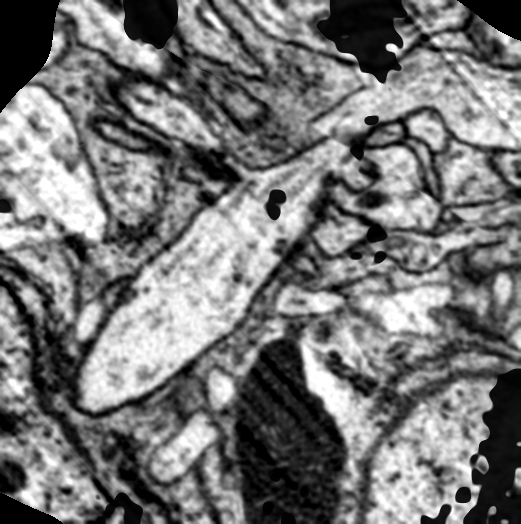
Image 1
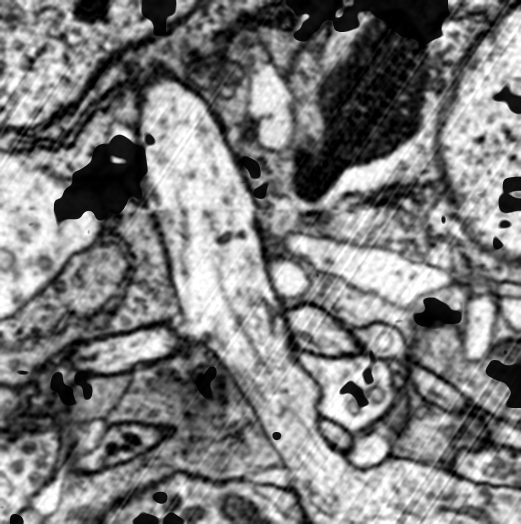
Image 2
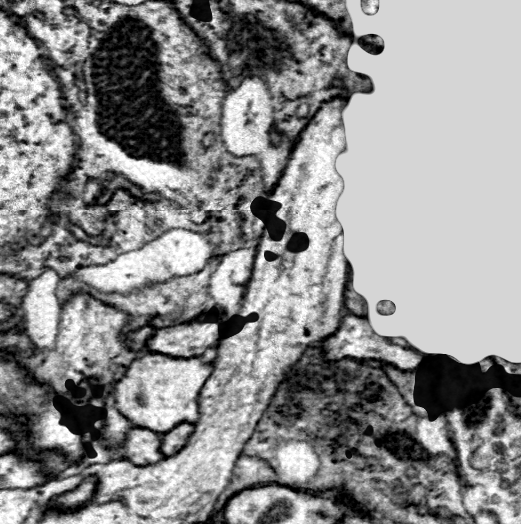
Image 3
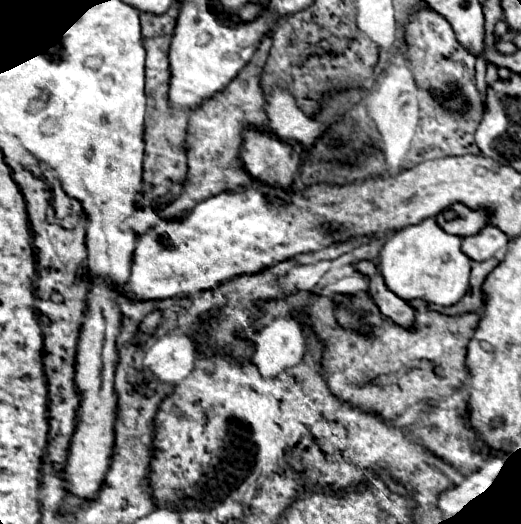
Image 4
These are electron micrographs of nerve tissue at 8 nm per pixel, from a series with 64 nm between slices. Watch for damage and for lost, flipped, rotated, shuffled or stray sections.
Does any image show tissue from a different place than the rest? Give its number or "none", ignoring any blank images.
none

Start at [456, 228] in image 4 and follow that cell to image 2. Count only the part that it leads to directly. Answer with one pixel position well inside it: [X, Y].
[335, 435]

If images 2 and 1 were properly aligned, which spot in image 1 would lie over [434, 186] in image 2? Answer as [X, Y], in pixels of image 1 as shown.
[393, 414]

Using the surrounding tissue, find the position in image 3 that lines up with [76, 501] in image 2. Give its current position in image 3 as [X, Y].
[444, 501]

